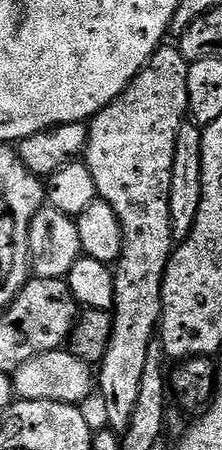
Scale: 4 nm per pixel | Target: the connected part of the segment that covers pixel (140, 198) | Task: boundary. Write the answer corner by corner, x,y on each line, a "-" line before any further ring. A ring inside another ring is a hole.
162,44
154,51
149,63
143,67
129,86
113,102
109,102
88,123
89,139
85,145
83,161
95,180
97,197
115,210
121,225
121,254
115,263
113,327
107,352
95,374
96,389
107,407
108,429
123,432
131,424
135,404
139,398
139,383
143,367
147,365
147,352
155,341
161,321
161,285
169,257
175,249
171,228
169,197
171,196
171,164
175,164
175,140
181,123
189,114
187,76
189,63
176,45

